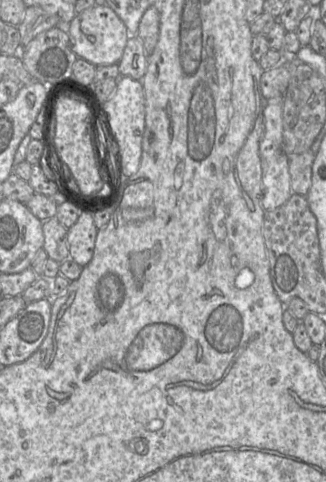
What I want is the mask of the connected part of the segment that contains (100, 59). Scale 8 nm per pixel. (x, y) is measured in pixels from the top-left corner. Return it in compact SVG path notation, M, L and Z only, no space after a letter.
M96 4L76 14L66 26L66 31L71 37L72 49L76 56L96 66L118 64L128 41L127 27L107 4Z

